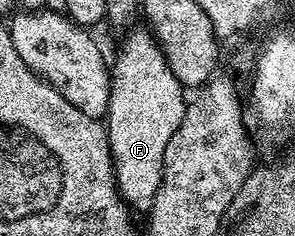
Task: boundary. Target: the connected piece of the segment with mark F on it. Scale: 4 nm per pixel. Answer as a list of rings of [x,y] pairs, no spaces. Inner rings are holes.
[[[131,31],[127,32],[116,60],[113,58],[110,63],[112,88],[108,94],[106,126],[120,196],[133,212],[148,213],[162,185],[166,145],[170,145],[170,137],[178,133],[178,125],[184,120],[186,91],[178,77],[170,73],[170,65],[166,65],[166,57],[152,32]]]

